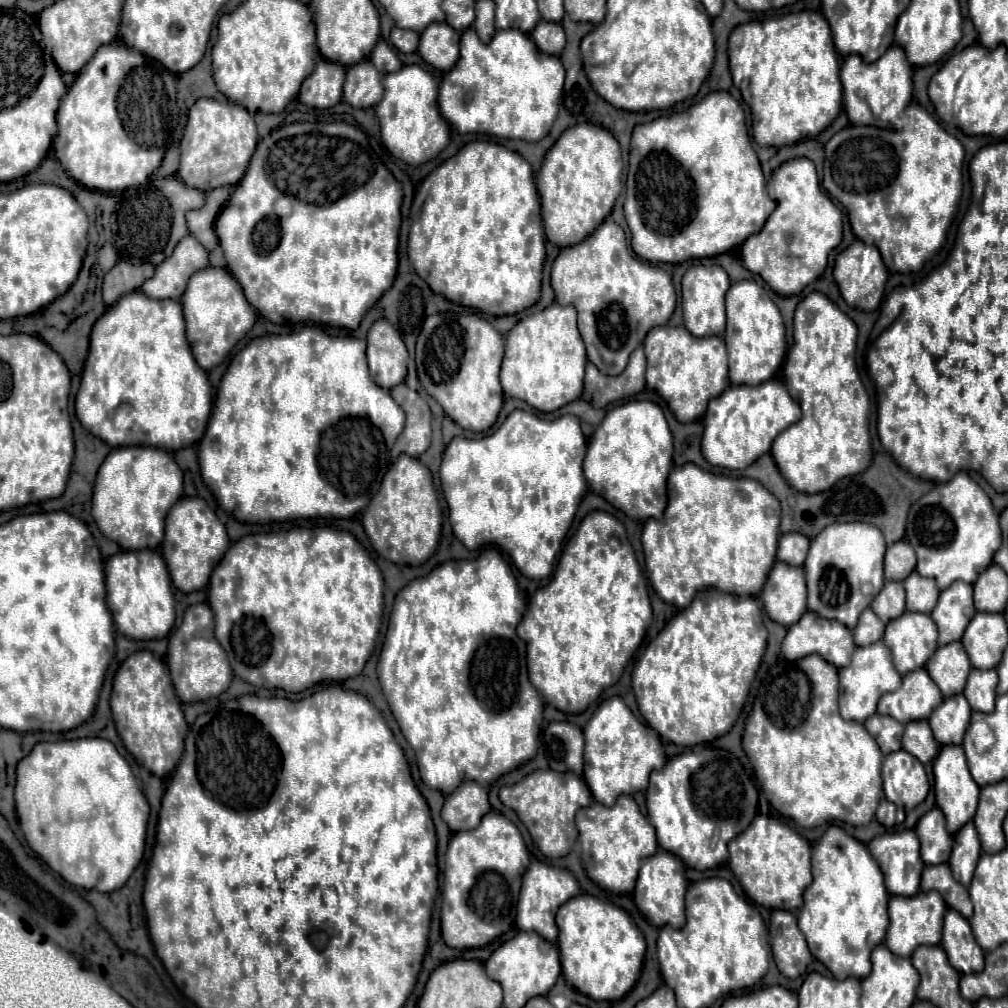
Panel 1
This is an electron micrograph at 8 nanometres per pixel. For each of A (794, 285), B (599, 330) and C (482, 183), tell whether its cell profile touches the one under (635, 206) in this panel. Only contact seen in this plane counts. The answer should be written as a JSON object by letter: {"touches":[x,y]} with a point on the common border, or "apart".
{"A":{"touches":[767,217]},"B":{"touches":[645,260]},"C":"apart"}

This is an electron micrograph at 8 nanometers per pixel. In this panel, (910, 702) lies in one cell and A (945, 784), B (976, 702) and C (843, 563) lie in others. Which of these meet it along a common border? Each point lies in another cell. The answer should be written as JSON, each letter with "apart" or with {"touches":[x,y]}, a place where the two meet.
{"A":"apart","B":"apart","C":"apart"}

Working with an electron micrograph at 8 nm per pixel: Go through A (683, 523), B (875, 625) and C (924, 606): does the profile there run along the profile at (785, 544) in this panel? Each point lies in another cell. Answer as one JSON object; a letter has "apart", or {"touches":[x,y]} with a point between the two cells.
{"A":{"touches":[777,546]},"B":"apart","C":"apart"}

